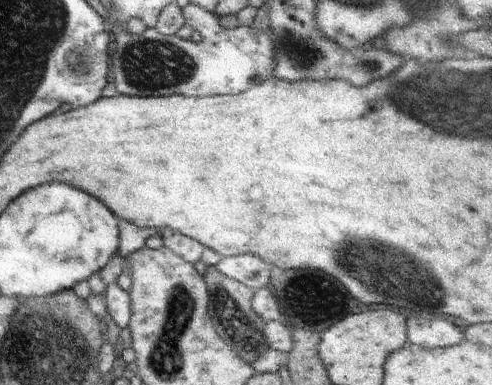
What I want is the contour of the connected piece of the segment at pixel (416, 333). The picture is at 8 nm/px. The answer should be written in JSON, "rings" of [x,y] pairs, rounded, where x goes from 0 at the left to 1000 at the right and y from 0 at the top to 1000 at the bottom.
{"rings":[[[833,823],[829,829],[829,886],[850,891],[854,901],[907,901],[931,896],[943,886],[939,860],[902,829],[866,829],[866,823]]]}

